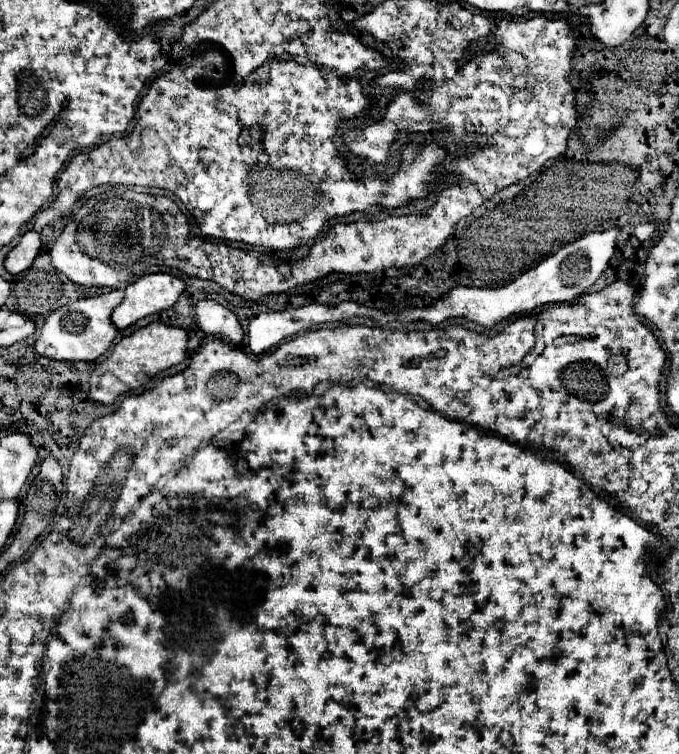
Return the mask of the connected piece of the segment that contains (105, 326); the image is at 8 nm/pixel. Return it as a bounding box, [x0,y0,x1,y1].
[33,289,123,361]

